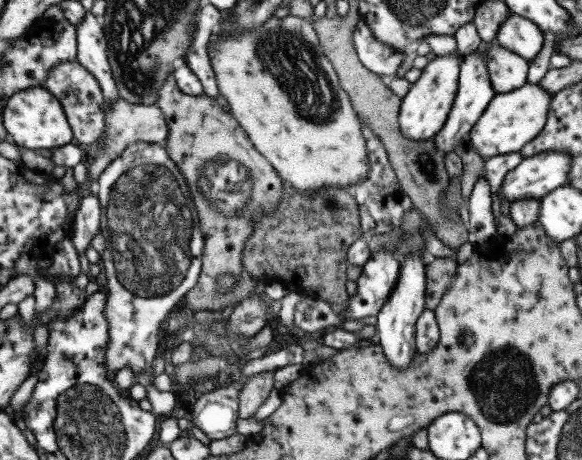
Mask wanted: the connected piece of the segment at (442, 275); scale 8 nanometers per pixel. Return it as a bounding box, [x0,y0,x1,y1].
[425,258,459,310]

